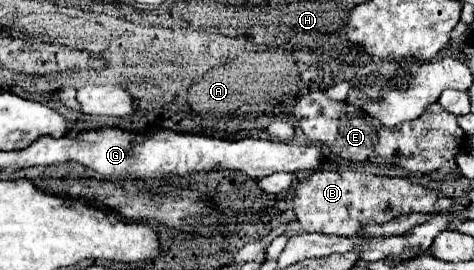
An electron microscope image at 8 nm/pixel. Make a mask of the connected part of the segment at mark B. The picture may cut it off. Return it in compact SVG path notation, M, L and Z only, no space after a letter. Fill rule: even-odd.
M316 171L296 183L294 213L306 233L324 233L324 235L342 235L354 237L366 223L386 223L398 215L420 211L420 213L438 213L448 211L454 205L452 199L440 195L438 191L416 185L400 177L380 177L372 173L354 173L354 171Z

